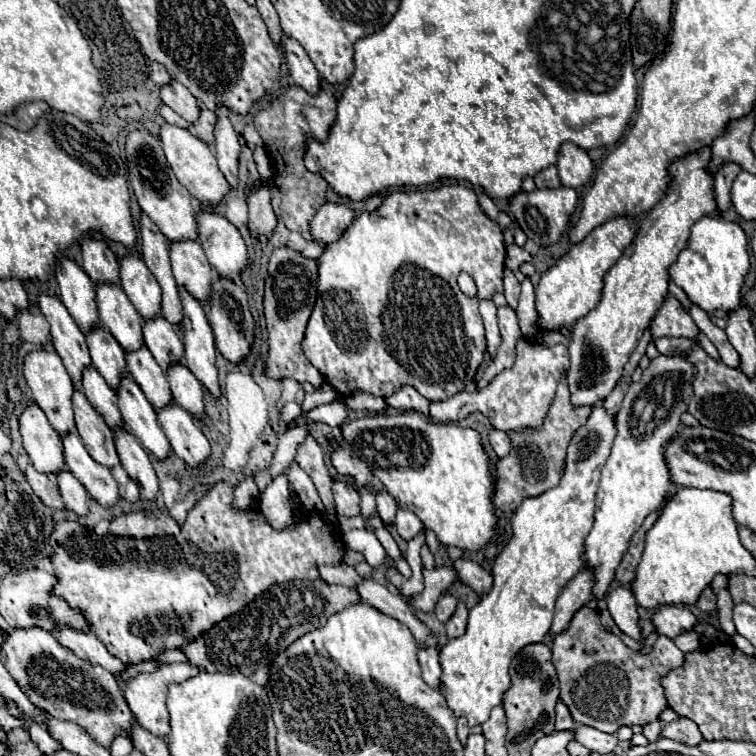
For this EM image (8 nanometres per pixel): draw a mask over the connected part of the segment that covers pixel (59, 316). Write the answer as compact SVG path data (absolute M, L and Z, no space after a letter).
M41 294L39 296L39 308L47 322L51 324L51 336L53 336L53 346L59 358L63 360L63 366L67 368L73 384L81 384L83 370L91 364L89 348L85 342L83 332L63 306L59 298Z

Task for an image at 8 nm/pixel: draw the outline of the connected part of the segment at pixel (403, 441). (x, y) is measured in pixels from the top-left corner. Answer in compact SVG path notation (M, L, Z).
M419 412L403 414L377 414L369 418L357 418L341 428L343 444L333 452L331 462L339 474L353 476L357 486L371 486L373 492L387 490L399 506L415 512L427 530L433 530L441 544L459 546L463 550L481 550L485 544L501 538L497 526L499 516L495 514L493 492L495 480L491 462L483 450L481 436L473 428L461 428L453 422L433 424Z

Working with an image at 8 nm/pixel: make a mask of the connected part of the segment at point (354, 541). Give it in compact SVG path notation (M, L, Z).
M365 528L363 530L349 530L343 534L343 540L345 540L347 548L361 552L373 568L379 568L385 564L387 554L385 554L381 542L369 530L365 530Z

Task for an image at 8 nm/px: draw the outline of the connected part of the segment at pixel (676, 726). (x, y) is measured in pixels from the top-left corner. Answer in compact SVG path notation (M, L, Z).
M683 716L679 720L675 720L675 722L665 724L661 736L671 738L675 742L683 742L687 746L697 746L703 740L703 734L699 732L699 726L693 720L683 718Z

